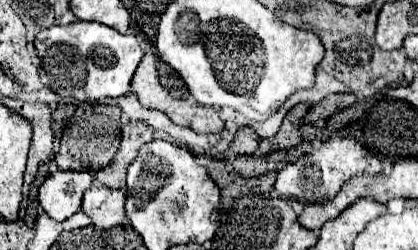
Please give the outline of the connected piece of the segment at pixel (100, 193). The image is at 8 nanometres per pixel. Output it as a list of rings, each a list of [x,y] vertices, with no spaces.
[[[92,186],[84,192],[82,212],[90,216],[92,224],[100,230],[114,228],[124,222],[124,190],[112,190],[106,186]]]

